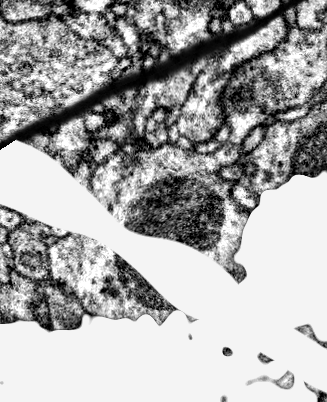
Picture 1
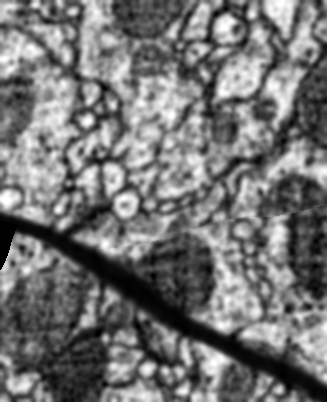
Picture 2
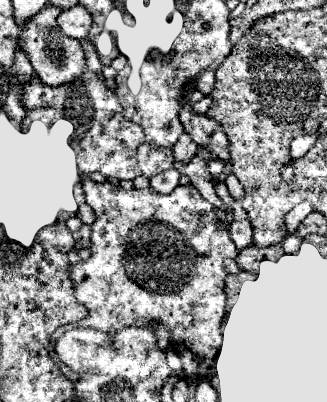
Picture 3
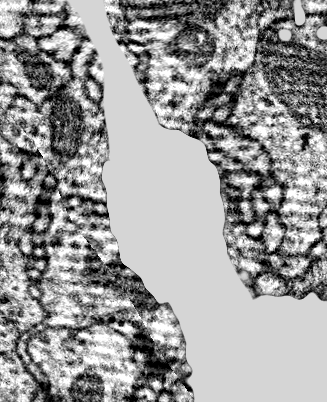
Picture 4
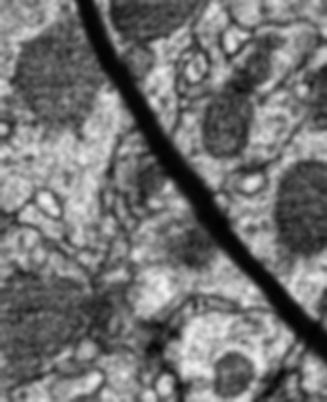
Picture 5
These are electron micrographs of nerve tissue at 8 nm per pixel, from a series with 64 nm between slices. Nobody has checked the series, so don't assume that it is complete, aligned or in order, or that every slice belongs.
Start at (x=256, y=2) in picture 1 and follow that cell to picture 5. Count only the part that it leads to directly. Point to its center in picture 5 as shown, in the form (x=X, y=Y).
(x=233, y=41)

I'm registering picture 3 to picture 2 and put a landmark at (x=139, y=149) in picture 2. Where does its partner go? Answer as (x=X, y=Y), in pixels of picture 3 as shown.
(x=160, y=132)

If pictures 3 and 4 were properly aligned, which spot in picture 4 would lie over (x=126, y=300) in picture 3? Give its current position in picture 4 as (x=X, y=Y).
(x=89, y=303)

